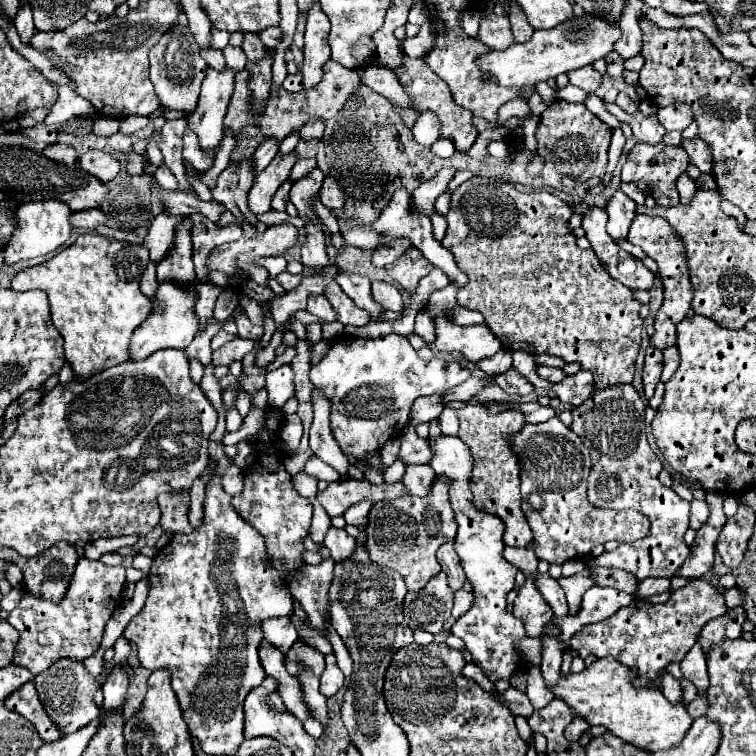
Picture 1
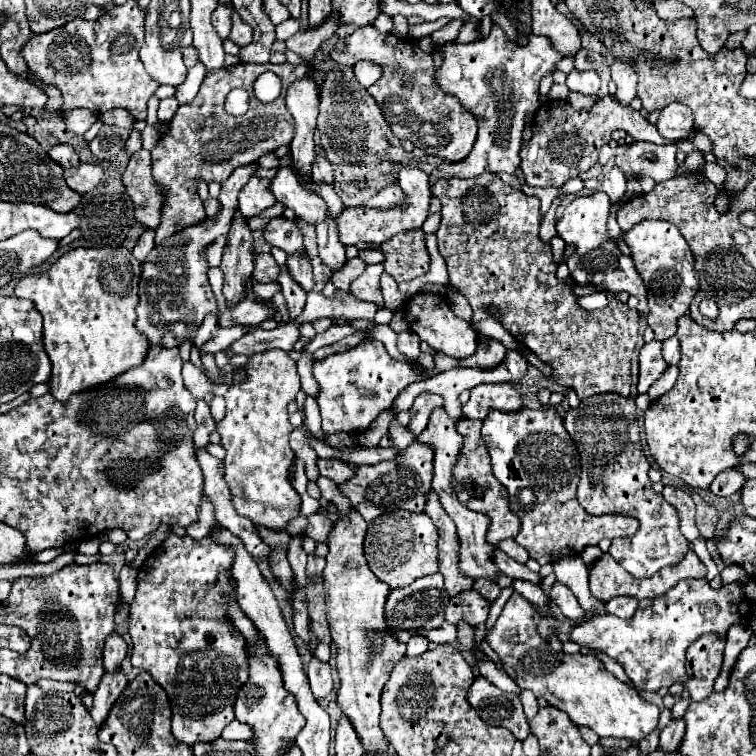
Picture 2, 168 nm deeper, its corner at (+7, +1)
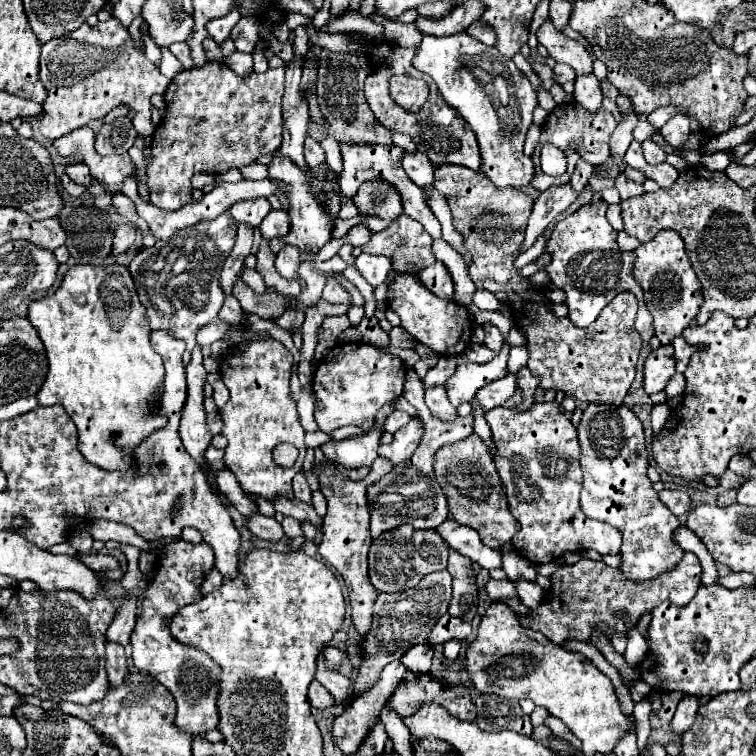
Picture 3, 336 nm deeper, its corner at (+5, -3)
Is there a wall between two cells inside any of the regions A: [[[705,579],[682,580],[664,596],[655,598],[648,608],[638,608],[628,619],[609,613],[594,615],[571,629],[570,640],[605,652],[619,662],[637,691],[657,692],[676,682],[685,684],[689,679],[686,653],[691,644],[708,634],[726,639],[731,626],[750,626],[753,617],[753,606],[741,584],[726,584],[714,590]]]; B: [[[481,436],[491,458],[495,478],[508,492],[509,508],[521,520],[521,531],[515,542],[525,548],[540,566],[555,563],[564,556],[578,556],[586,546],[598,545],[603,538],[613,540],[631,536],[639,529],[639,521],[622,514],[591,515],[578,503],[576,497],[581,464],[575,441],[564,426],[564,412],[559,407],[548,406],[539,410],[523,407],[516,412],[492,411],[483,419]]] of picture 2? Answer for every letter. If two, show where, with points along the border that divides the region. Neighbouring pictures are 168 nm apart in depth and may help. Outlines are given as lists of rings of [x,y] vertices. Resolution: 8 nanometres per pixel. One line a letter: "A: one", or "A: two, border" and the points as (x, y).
A: one
B: one

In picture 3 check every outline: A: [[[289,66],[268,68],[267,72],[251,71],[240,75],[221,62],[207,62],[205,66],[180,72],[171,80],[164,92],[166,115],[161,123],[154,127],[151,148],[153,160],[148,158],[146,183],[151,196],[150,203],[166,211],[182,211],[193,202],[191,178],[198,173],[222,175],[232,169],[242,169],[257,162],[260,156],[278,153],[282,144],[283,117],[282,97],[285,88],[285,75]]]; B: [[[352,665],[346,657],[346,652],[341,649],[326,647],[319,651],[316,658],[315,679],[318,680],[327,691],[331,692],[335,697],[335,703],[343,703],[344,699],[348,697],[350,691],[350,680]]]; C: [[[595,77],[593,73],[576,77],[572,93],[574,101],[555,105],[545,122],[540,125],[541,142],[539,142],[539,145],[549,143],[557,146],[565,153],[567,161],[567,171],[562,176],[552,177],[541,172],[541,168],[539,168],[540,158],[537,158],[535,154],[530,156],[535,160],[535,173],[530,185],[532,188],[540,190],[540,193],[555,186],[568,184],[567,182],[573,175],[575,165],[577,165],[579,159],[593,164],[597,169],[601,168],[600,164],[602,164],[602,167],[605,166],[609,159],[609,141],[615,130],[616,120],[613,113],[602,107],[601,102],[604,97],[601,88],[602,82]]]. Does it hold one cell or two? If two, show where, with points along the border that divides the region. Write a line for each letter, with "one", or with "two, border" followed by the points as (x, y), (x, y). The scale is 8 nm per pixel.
A: one
B: two, border (324, 649), (323, 655), (326, 663), (348, 677)
C: two, border (573, 101), (577, 101), (590, 110), (596, 110), (601, 107)

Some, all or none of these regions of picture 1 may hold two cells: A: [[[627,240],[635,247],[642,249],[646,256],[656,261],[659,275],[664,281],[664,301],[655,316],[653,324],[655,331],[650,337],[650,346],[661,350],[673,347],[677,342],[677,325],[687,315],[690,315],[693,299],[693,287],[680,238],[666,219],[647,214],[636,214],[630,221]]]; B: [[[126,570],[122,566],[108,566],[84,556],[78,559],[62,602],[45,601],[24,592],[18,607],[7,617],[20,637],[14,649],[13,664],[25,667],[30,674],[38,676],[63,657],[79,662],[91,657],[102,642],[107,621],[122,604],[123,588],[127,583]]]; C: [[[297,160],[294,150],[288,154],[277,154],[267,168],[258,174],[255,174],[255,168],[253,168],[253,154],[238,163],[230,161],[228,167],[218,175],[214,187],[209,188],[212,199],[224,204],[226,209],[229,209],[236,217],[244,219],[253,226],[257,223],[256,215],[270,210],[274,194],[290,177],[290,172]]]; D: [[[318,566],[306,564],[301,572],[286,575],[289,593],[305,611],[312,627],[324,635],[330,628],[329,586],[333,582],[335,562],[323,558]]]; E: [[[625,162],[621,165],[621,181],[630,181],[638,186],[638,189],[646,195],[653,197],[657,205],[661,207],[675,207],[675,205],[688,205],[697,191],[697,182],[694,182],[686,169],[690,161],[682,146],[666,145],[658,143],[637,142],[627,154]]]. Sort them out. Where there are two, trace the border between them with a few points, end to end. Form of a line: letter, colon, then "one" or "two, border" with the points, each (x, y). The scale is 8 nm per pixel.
A: one
B: one
C: two, border (256, 174), (247, 192), (246, 199), (247, 206), (256, 214)
D: one
E: two, border (685, 173), (676, 180), (679, 203)

